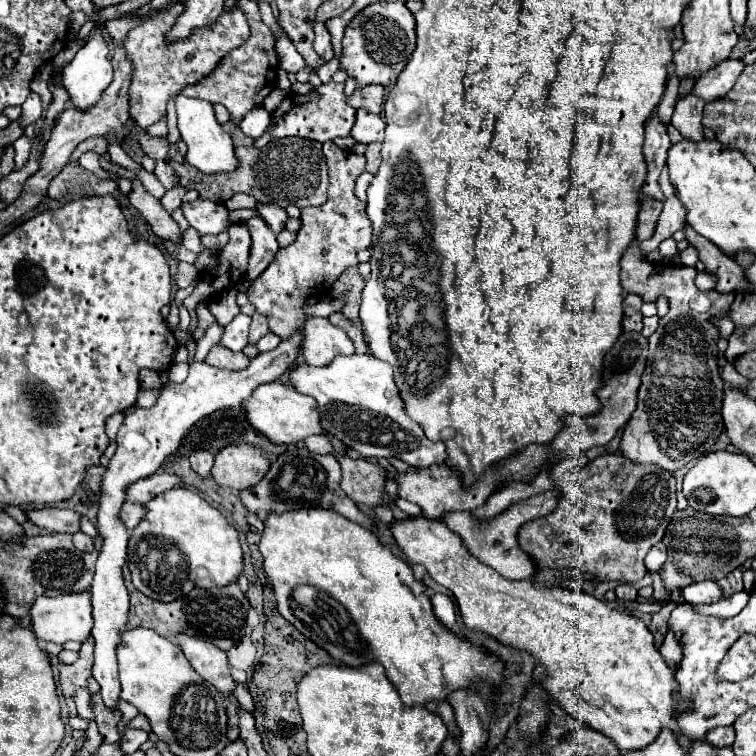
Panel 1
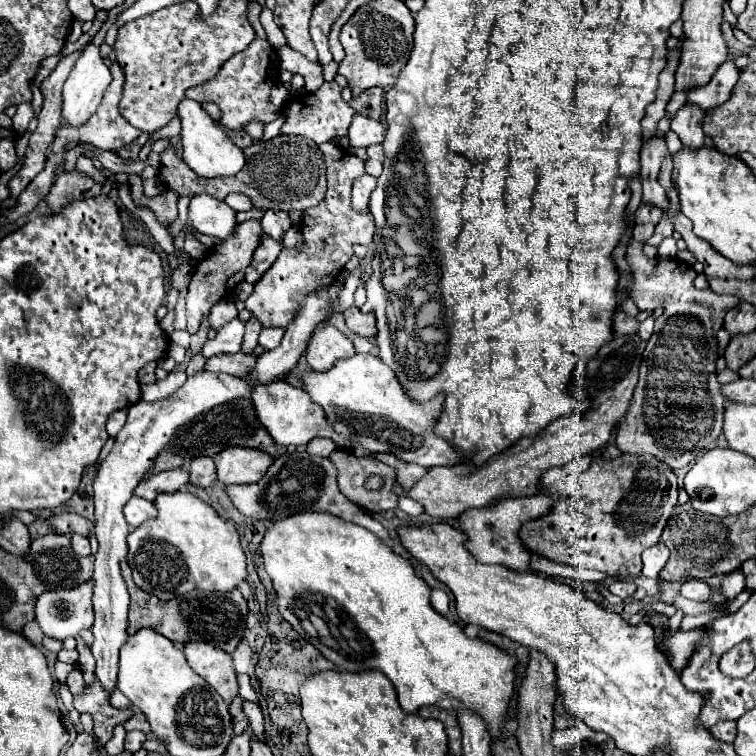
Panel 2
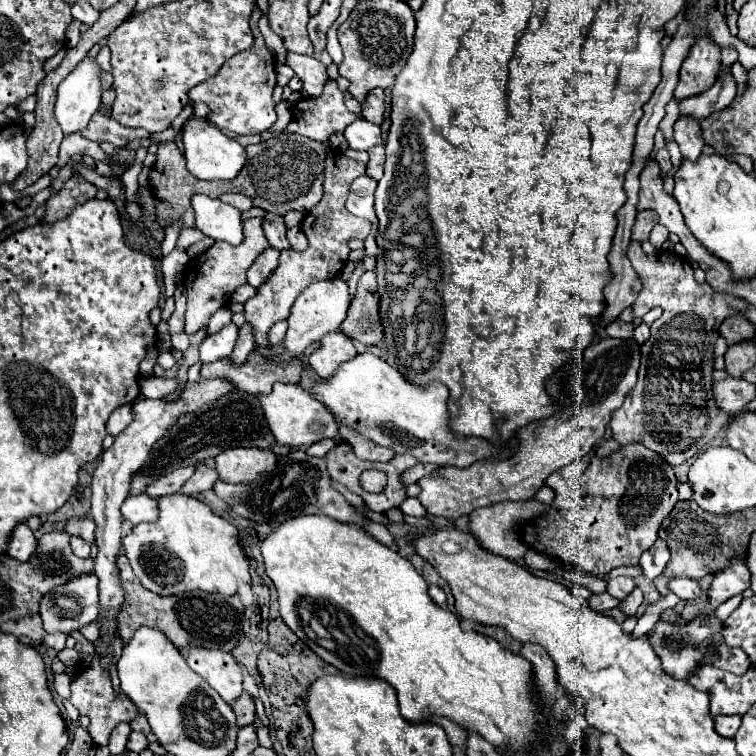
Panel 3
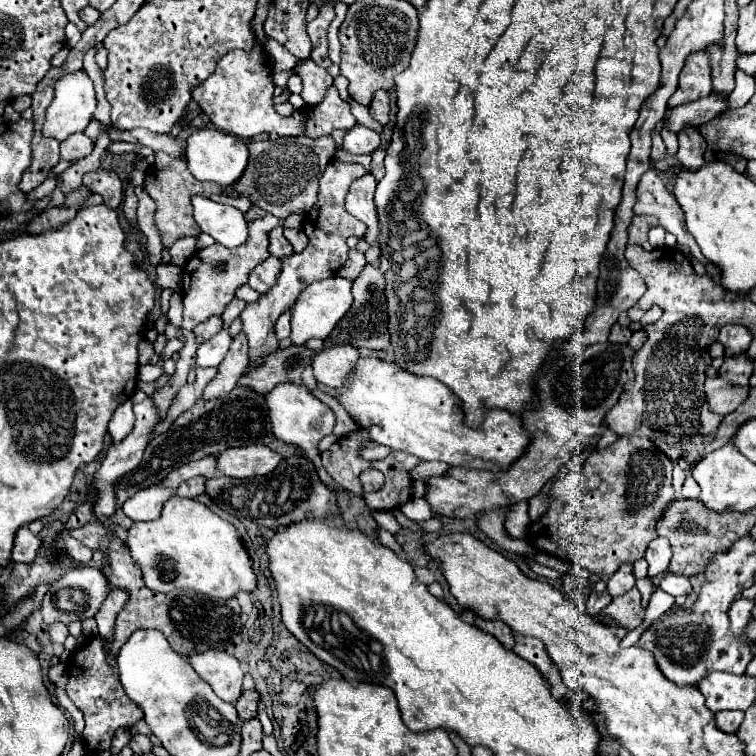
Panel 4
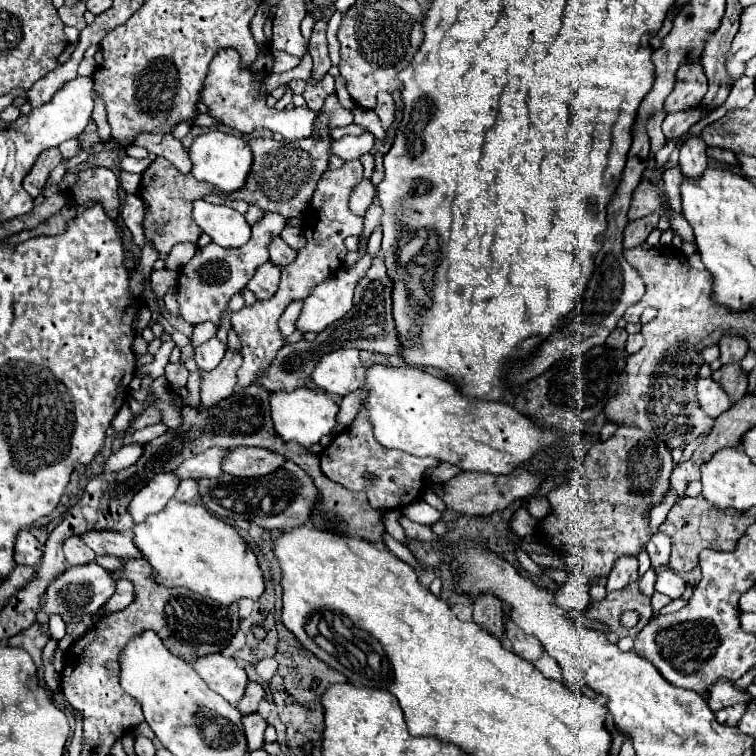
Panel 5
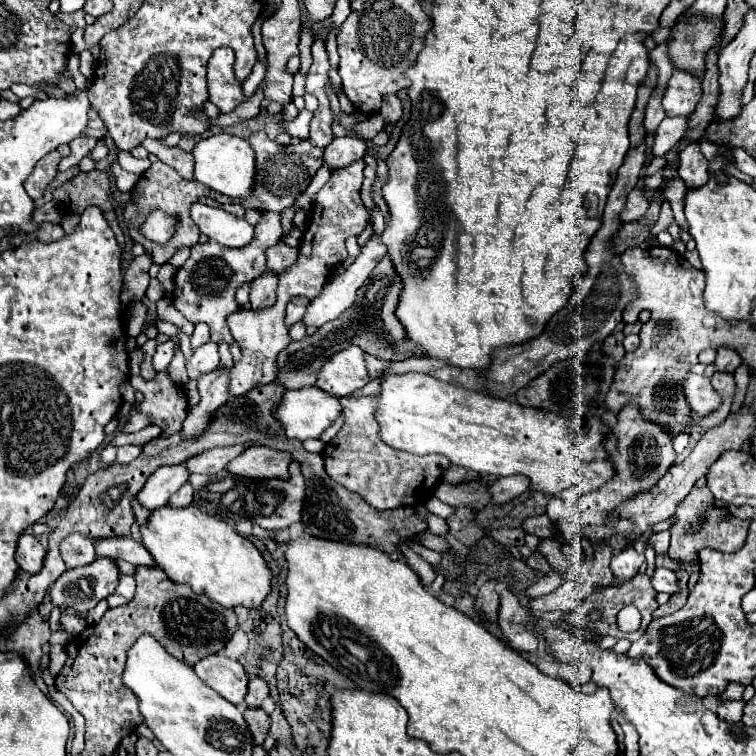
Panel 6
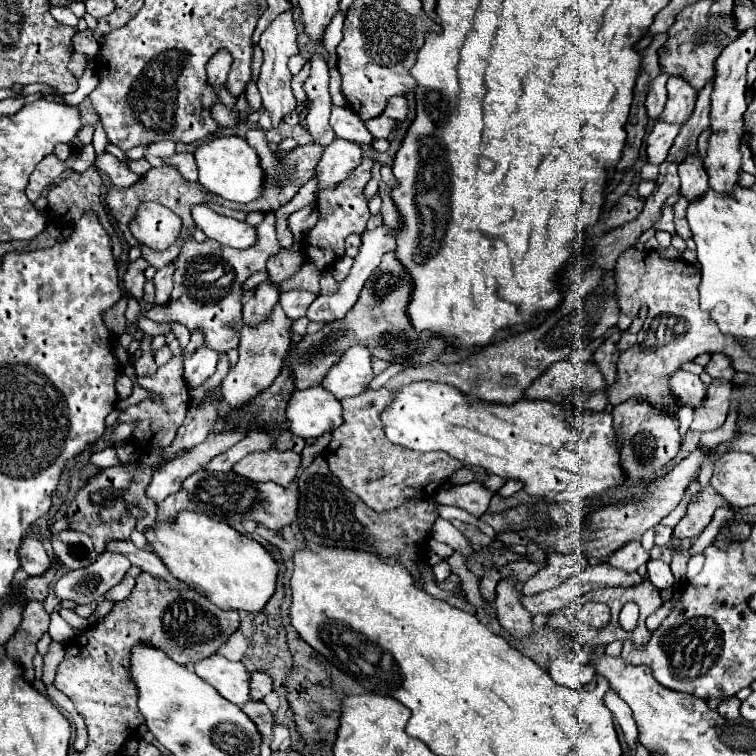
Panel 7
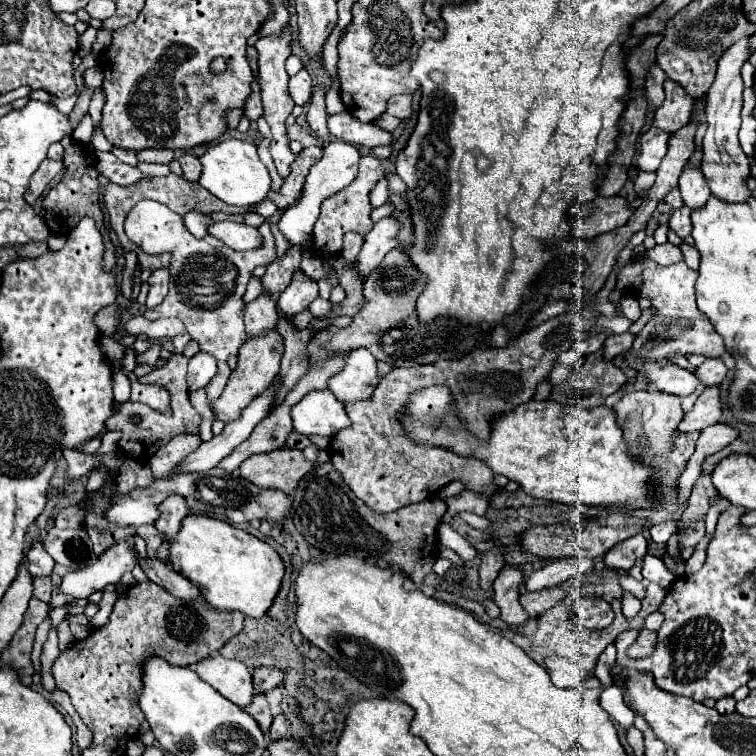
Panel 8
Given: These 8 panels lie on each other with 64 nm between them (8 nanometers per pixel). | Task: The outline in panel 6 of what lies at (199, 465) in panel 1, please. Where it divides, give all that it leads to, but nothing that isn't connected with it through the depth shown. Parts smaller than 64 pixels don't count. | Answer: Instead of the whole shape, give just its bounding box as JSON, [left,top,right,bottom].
[170,482,194,508]

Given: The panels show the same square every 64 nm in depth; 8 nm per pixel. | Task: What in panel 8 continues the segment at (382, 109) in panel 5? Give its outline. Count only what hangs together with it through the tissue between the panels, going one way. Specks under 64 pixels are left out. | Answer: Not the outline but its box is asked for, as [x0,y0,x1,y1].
[386,94,412,120]

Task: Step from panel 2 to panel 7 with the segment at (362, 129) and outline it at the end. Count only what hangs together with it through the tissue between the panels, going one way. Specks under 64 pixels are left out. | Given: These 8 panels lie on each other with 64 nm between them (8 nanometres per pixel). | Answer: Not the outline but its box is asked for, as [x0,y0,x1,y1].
[316,138,362,188]

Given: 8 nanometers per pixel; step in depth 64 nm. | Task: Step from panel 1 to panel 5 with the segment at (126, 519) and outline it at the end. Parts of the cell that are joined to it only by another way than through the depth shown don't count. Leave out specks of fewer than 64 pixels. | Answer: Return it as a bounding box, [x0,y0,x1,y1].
[128,472,180,524]

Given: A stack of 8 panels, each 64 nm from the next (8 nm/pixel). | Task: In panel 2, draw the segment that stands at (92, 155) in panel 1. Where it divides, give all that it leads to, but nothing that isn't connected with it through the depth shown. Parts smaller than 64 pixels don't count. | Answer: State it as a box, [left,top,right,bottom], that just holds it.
[76,156,106,184]

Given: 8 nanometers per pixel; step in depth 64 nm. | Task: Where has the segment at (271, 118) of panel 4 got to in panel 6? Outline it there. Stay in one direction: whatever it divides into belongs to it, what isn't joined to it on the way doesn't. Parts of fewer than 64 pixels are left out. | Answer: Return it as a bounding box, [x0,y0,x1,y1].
[208,48,312,140]

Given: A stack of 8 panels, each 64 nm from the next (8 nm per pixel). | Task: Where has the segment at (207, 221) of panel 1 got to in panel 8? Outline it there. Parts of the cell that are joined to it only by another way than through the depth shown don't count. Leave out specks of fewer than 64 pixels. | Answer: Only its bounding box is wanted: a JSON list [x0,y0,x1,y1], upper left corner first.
[208,220,262,250]

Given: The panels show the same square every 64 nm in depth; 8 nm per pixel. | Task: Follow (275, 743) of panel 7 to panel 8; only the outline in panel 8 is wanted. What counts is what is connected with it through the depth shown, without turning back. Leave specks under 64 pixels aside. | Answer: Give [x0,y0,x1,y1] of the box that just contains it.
[270,712,289,741]

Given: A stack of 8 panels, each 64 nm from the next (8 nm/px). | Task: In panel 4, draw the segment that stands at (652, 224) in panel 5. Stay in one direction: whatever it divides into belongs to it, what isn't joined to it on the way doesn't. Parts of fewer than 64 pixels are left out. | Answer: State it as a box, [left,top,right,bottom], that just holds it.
[628,216,658,244]

